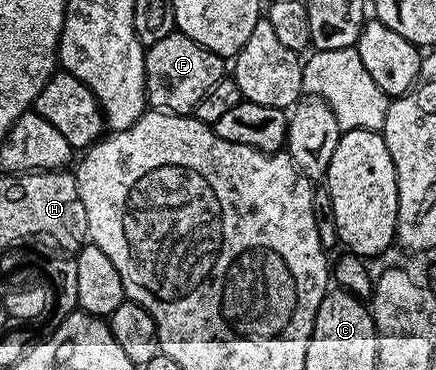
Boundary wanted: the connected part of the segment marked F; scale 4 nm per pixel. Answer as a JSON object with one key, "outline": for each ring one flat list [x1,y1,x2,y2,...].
{"outline":[[173,32,165,40,157,40,145,50,145,88,147,104,153,110,165,110,169,114,190,115,196,104,225,76,224,59,209,52,197,40]]}

